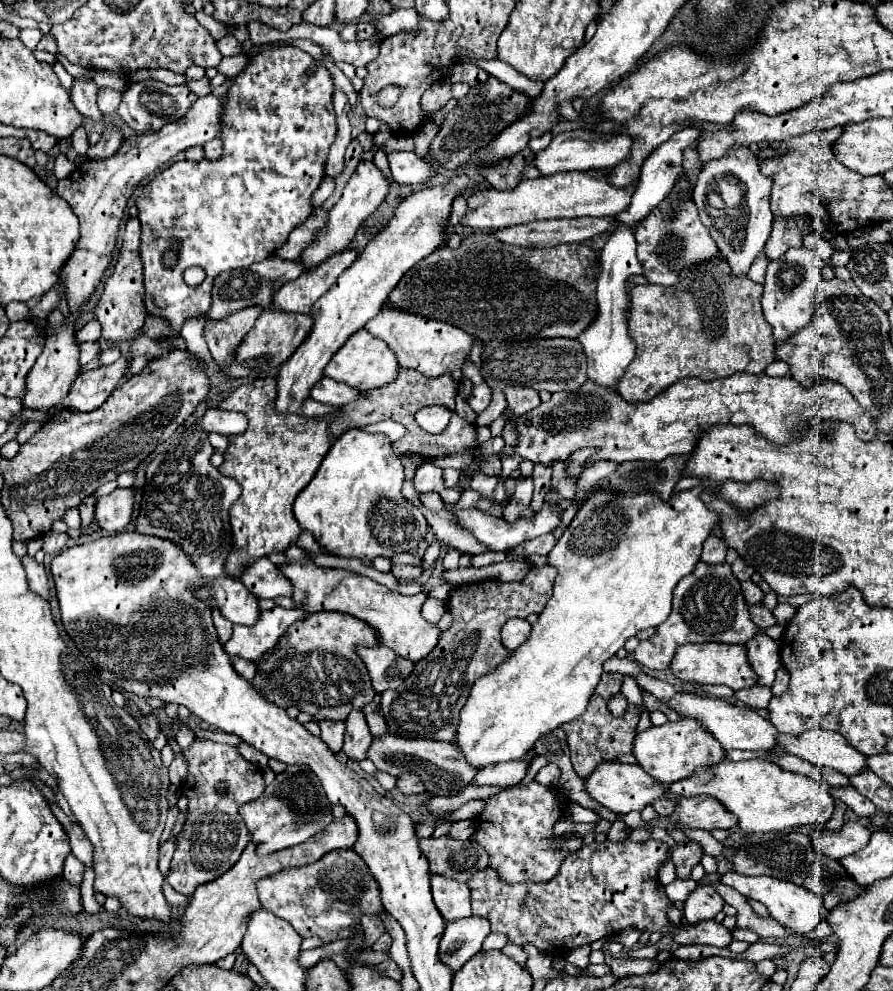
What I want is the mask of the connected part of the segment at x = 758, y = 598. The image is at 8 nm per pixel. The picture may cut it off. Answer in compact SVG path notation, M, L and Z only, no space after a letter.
M743 581L741 583L741 589L743 589L743 597L747 601L747 605L753 605L753 603L761 603L765 593L759 589L759 585L755 585L753 581Z

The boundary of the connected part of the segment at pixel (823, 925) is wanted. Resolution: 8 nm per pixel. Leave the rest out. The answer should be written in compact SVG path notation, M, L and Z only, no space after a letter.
M822 920L817 927L809 933L809 935L804 935L804 937L809 939L822 939L833 934L831 927L827 924L825 920Z

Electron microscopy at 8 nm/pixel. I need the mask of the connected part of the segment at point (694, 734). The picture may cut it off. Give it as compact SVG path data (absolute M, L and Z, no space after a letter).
M679 719L675 723L665 723L659 727L649 727L639 733L633 743L633 755L655 781L671 785L673 781L693 777L697 769L711 769L717 763L725 761L727 751L701 727L701 723L693 723L693 719Z

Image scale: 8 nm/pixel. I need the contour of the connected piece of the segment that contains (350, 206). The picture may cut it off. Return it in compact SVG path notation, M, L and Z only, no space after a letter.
M361 161L361 163L357 165L355 173L351 175L349 183L345 185L341 199L339 199L337 205L329 211L329 227L315 239L313 245L309 245L309 247L303 251L301 259L303 259L309 267L315 267L315 265L319 265L321 261L325 261L329 255L333 255L333 253L337 253L337 251L343 251L343 249L349 245L349 241L353 239L355 231L361 227L361 223L385 201L385 197L389 195L391 185L393 185L393 181L387 179L387 177L381 173L381 169L379 169L373 161Z

